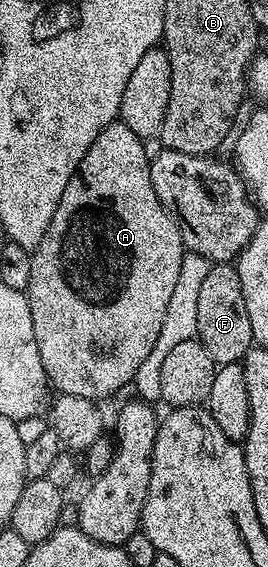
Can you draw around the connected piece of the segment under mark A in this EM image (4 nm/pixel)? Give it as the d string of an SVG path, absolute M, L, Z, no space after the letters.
M121 119L112 123L100 134L96 134L96 142L88 146L88 154L80 162L78 169L72 174L68 186L64 186L64 194L56 206L56 214L52 214L52 222L48 222L48 230L44 230L44 238L32 249L30 258L30 283L28 299L32 314L32 330L36 334L36 346L40 354L42 369L46 371L47 381L58 387L61 394L76 394L80 398L88 398L102 402L105 396L118 392L134 379L136 370L144 363L144 358L156 346L156 338L160 334L160 326L164 323L164 314L168 311L168 301L172 298L172 289L176 286L176 278L180 276L180 262L184 255L180 230L176 222L164 210L164 206L156 198L156 190L152 190L150 177L151 157L146 155L143 137L138 136Z

